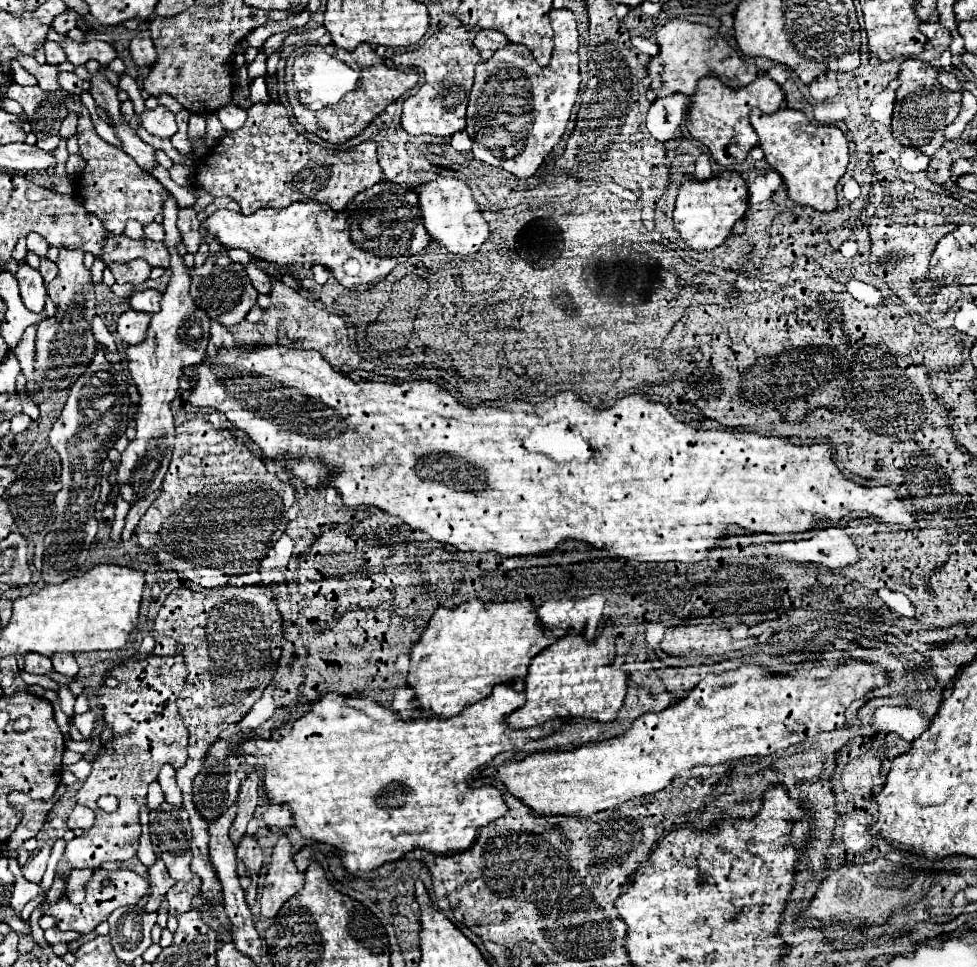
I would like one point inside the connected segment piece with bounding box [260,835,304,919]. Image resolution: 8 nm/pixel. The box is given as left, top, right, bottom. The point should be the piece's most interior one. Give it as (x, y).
(283, 880)

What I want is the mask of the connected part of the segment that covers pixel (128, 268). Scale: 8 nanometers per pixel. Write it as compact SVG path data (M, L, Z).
M134 259L124 265L118 265L118 263L110 265L110 271L116 277L116 283L130 283L130 285L144 283L150 277L150 269L152 267L142 259Z

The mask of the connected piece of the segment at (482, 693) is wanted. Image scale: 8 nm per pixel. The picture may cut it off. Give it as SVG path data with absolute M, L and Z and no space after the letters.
M472 599L456 609L438 609L432 615L420 641L412 647L408 685L416 691L416 699L420 701L424 715L448 719L458 715L462 709L486 699L492 693L494 685L514 683L518 679L524 679L532 657L554 641L556 637L552 635L552 631L550 629L544 631L544 627L540 625L536 615L536 605L530 601L494 603L494 601Z

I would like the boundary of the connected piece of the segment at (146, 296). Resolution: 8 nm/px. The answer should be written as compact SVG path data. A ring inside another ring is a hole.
M148 289L148 291L142 291L142 293L134 293L130 297L130 307L134 311L140 311L140 313L158 313L160 309L160 293L154 291L154 289Z

